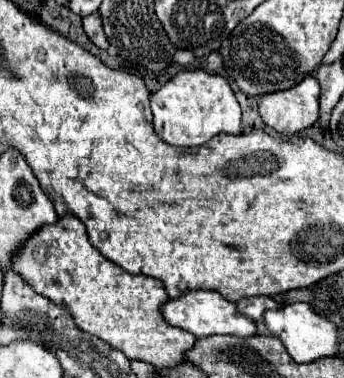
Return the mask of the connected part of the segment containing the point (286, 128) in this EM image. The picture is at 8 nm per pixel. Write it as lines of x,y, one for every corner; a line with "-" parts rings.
307,75
299,85
287,91
275,91
259,101
263,121
279,133
297,133
319,119
319,83

